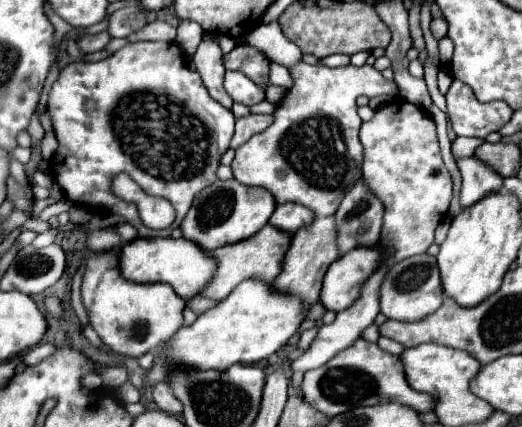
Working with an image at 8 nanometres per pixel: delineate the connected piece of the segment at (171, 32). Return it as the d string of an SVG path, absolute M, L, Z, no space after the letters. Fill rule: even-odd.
M150 22L142 30L134 32L128 36L130 42L140 42L140 40L162 40L162 42L174 42L176 40L176 28L170 26L168 22Z

